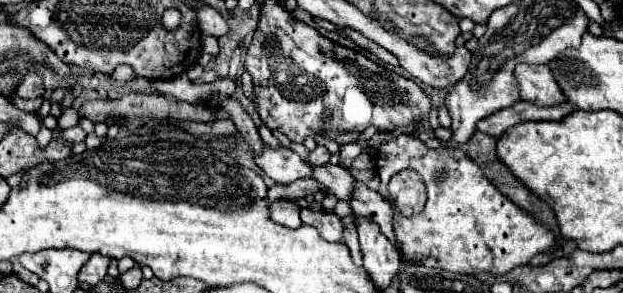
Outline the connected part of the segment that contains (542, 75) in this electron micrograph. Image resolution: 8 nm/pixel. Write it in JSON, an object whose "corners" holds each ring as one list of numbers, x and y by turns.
{"corners":[[520,64,516,68,516,78,520,84,520,98,534,102,538,106,552,106,566,102,562,90,554,82,550,68,546,64]]}

